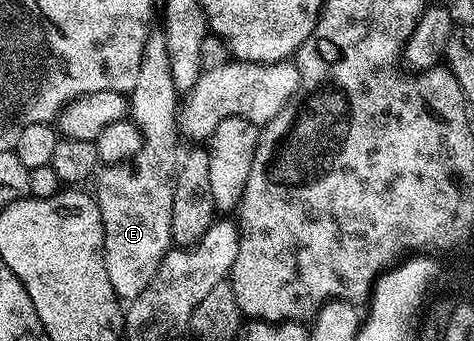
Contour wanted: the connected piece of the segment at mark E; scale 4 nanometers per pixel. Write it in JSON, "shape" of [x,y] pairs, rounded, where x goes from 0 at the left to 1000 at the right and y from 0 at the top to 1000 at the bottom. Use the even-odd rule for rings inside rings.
{"shape":[[[331,76],[316,91],[302,135],[302,182],[293,182],[293,232],[270,287],[272,340],[293,370],[306,422],[274,478],[232,481],[215,490],[200,516],[200,584],[222,677],[226,815],[234,815],[234,839],[257,886],[293,874],[293,862],[310,850],[365,716],[361,592],[365,522],[378,478],[378,261],[361,229],[361,170],[352,158],[346,79]]]}

